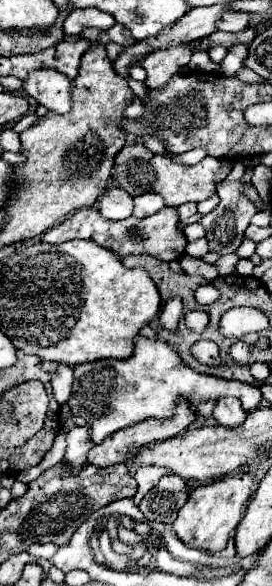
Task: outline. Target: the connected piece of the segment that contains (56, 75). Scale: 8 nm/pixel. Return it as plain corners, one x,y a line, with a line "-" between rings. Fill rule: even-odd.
35,69
23,81
23,91
49,111
67,113
71,109
69,83
71,81
55,69

